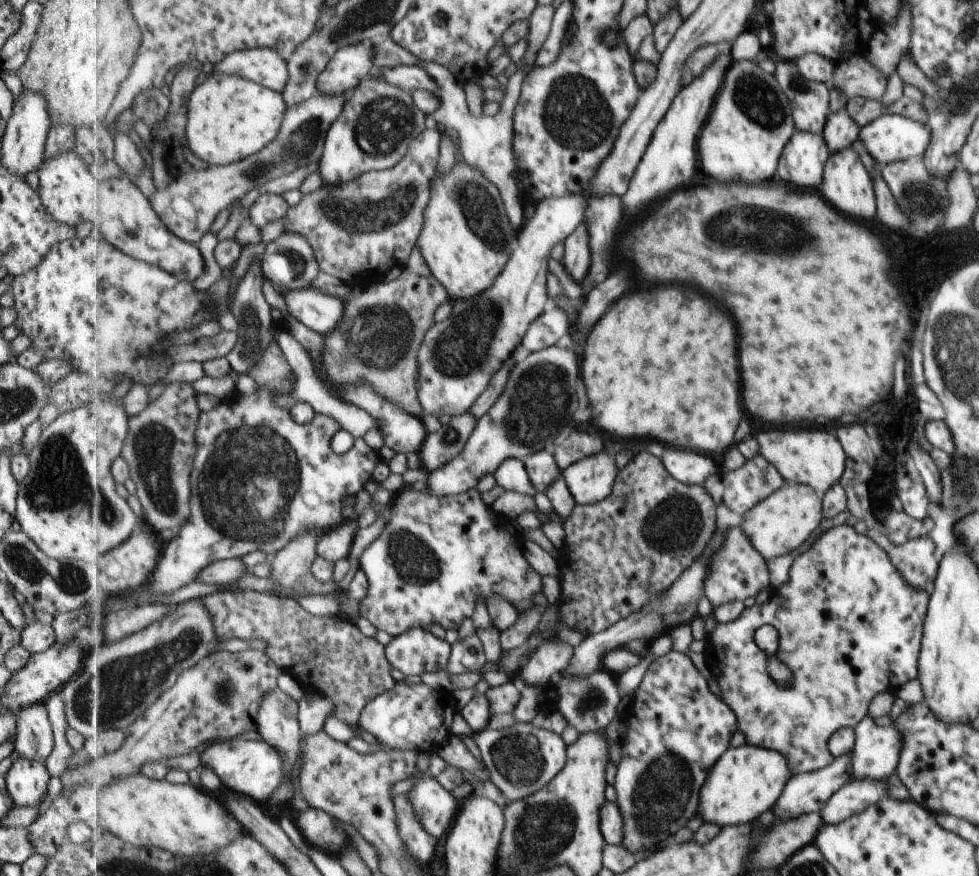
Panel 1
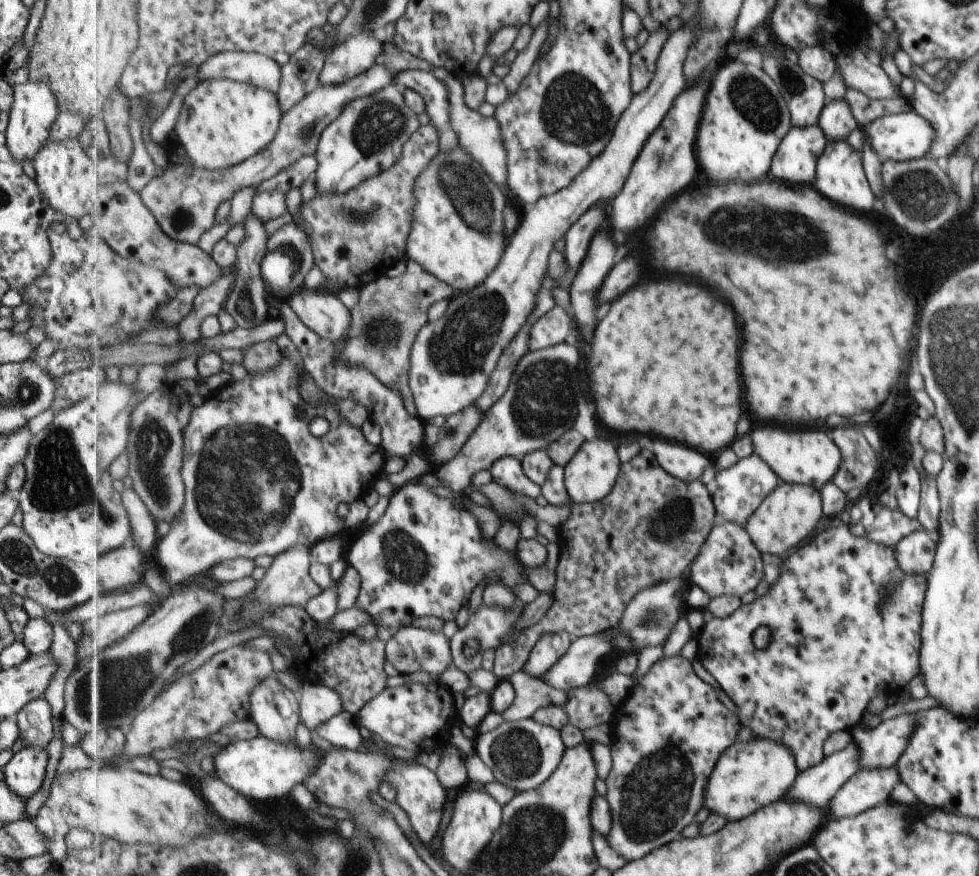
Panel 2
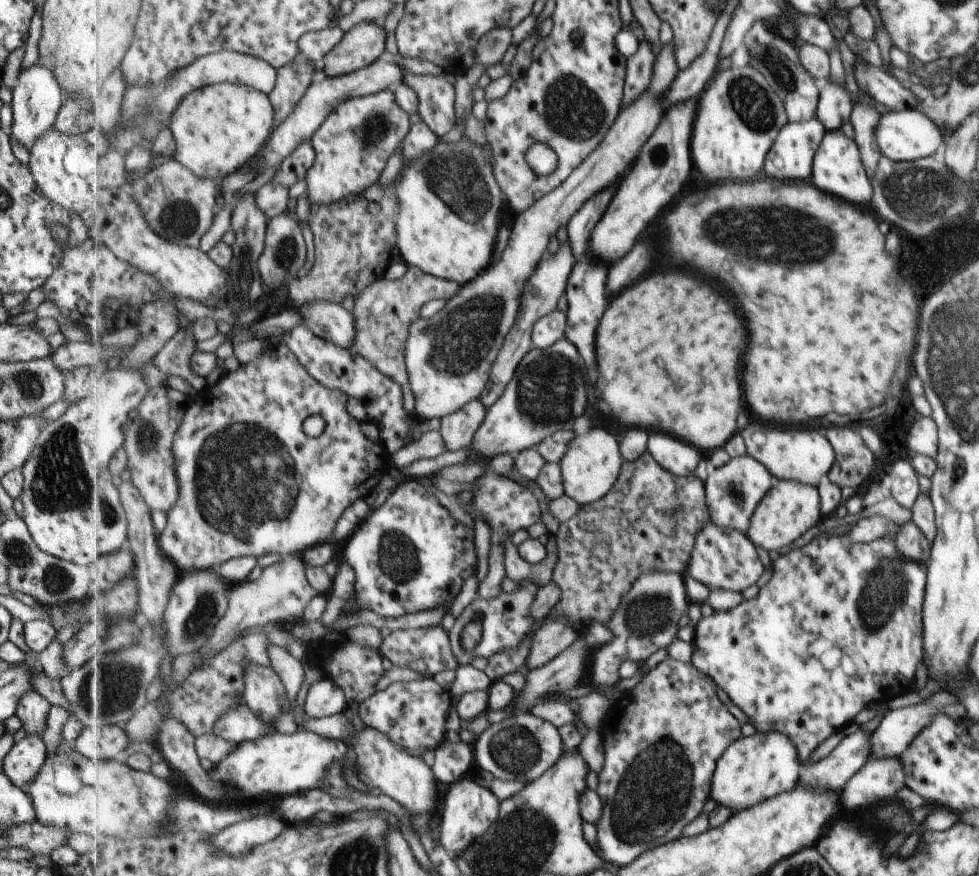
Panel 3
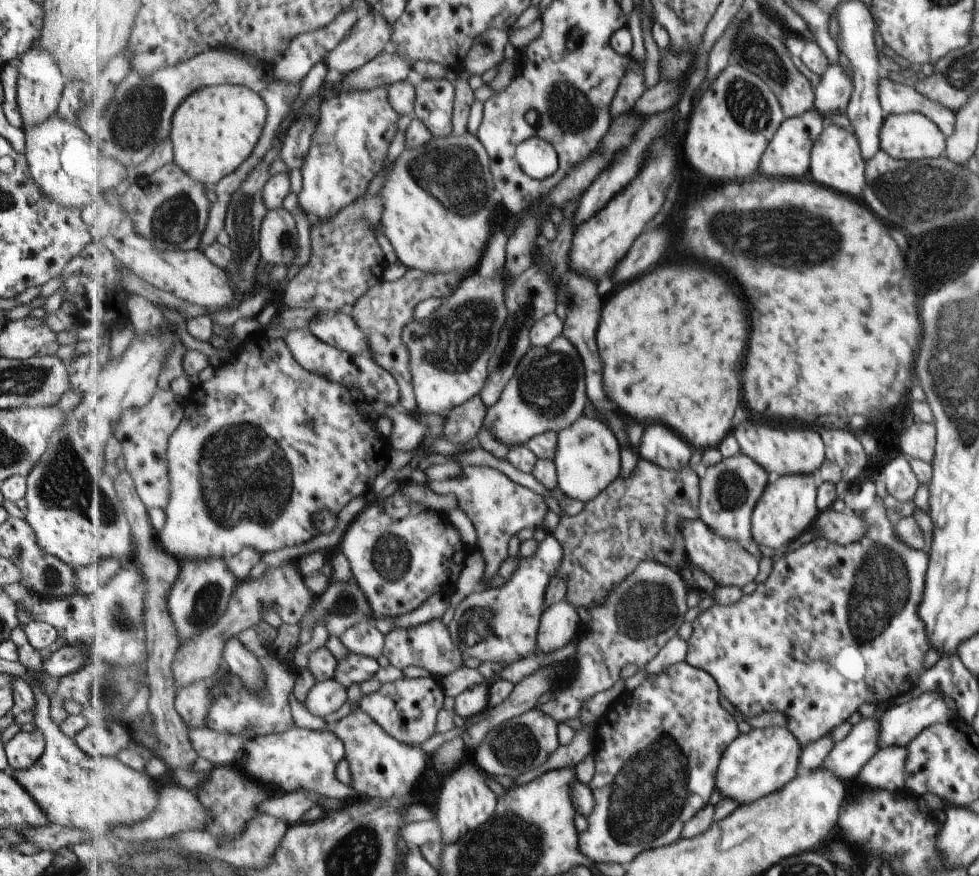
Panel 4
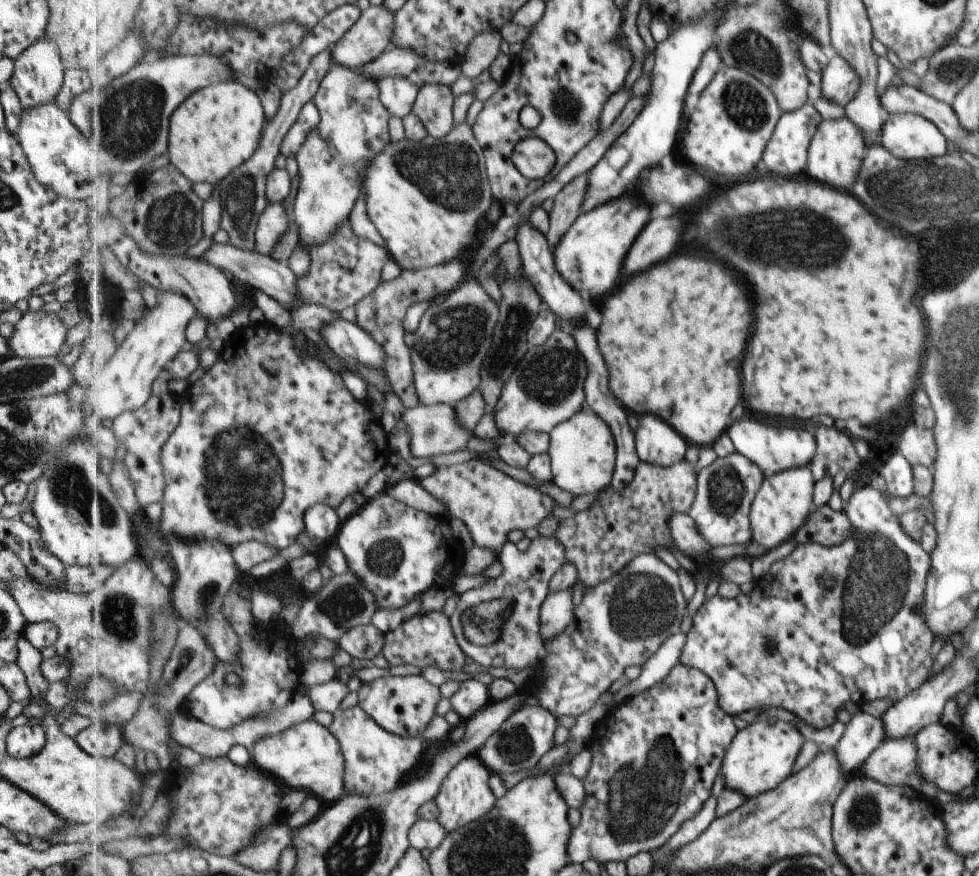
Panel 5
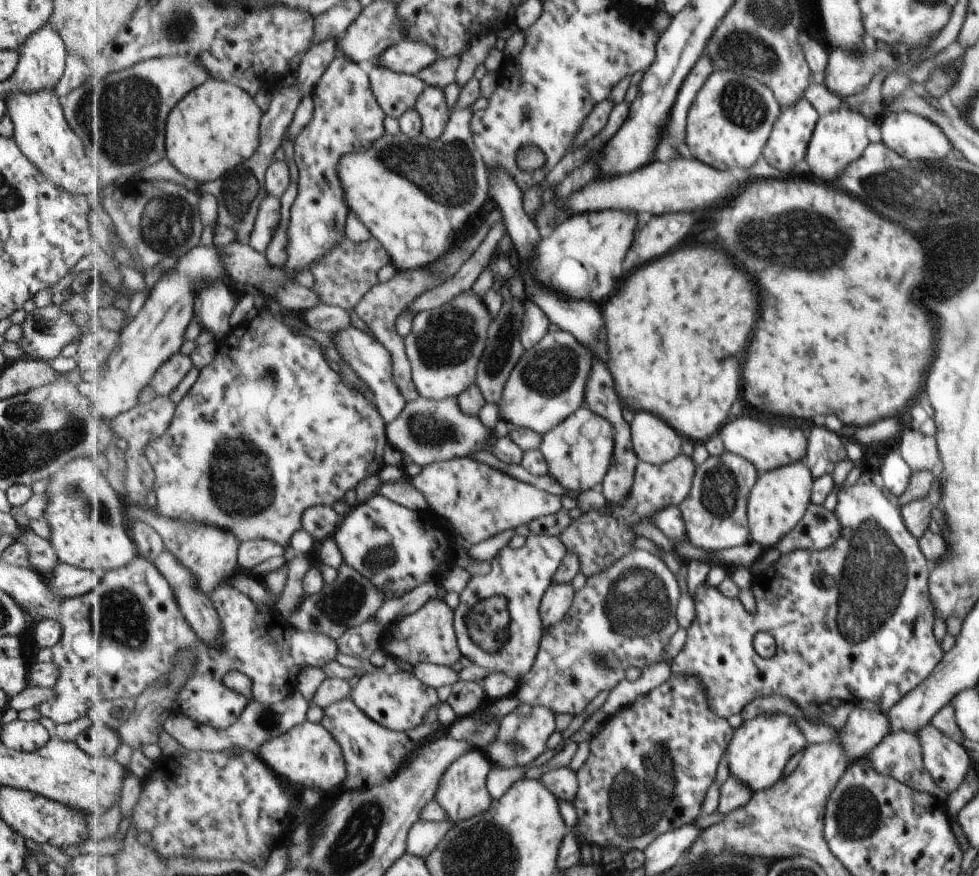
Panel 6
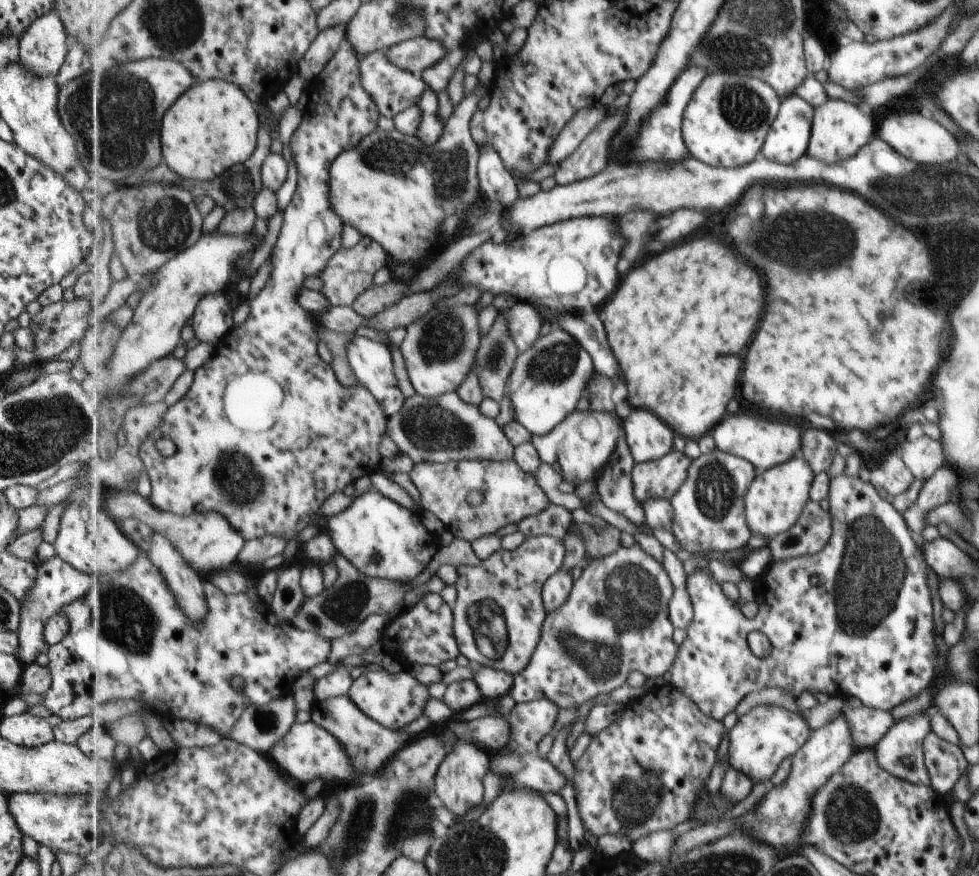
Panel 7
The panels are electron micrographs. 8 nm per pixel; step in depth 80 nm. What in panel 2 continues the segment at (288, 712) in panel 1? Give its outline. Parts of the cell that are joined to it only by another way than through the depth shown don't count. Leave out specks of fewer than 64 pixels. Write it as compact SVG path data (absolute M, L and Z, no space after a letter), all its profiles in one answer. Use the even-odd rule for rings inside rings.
M274 676L259 682L251 694L252 719L262 736L274 742L291 742L299 726L300 700Z

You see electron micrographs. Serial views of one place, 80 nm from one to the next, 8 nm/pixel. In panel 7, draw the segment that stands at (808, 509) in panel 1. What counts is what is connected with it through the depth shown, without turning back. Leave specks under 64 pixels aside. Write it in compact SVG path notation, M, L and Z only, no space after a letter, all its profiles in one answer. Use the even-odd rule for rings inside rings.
M797 455L771 469L757 472L756 475L759 478L755 478L746 497L746 518L752 533L765 537L769 542L773 536L785 532L798 521L799 514L802 514L805 508L807 492L813 476L811 476L810 464Z

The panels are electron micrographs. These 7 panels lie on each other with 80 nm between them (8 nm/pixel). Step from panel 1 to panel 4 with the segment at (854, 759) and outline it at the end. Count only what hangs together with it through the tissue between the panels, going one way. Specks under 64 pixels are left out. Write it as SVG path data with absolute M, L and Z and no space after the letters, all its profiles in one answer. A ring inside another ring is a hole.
M939 692L925 693L907 704L887 707L878 721L878 750L883 747L901 747L924 728L933 723L946 723L957 719L956 710L949 709Z

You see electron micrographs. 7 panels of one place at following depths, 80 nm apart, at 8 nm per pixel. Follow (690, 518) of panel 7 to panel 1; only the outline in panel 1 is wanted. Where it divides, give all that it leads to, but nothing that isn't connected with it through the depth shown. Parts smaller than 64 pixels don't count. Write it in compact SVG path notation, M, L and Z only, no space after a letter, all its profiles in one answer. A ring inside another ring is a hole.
M759 454L739 470L722 472L720 476L724 485L722 503L742 517L786 483L775 466Z

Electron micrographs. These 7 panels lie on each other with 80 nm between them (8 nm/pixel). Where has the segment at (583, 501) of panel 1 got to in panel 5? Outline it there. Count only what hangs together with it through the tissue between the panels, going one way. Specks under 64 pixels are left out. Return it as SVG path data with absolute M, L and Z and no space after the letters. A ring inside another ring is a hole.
M578 412L551 432L550 456L554 482L576 497L599 495L610 488L618 462L614 431L597 413Z

